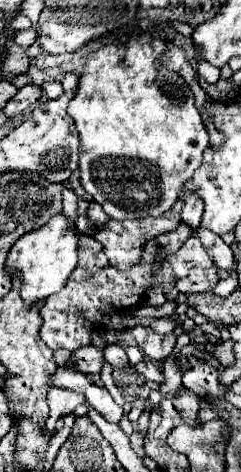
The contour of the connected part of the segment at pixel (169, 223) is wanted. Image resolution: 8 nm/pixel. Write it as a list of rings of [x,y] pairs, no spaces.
[[[182,197],[172,211],[166,211],[162,217],[148,217],[148,219],[128,219],[128,221],[114,221],[110,219],[104,227],[98,229],[94,239],[104,245],[104,253],[108,261],[118,269],[128,269],[132,263],[138,263],[142,257],[142,245],[148,239],[154,239],[158,233],[172,231],[176,223],[180,223],[182,211]]]

